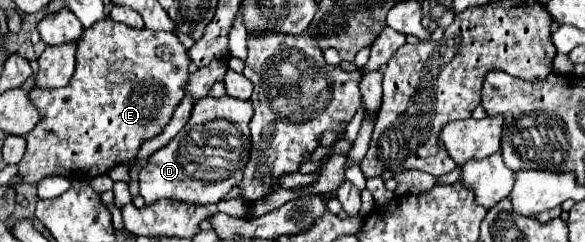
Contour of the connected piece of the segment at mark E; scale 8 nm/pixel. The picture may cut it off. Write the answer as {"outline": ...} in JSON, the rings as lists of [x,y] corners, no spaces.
{"outline":[[[109,17],[105,23],[85,29],[77,47],[77,67],[69,85],[63,89],[31,91],[31,97],[37,109],[43,111],[45,121],[25,135],[27,151],[19,163],[19,175],[25,183],[39,183],[47,175],[89,181],[107,173],[115,165],[135,161],[141,145],[163,133],[163,127],[169,123],[173,111],[185,97],[189,63],[191,57],[175,33],[131,29]]]}

